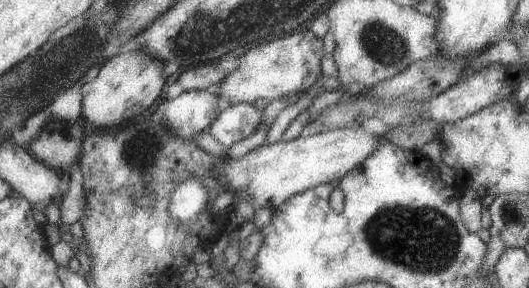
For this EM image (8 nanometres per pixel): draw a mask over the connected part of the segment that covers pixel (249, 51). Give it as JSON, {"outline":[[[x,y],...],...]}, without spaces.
{"outline":[[[307,28],[292,35],[253,45],[240,52],[240,55],[239,66],[217,85],[220,97],[228,100],[231,105],[254,103],[257,99],[269,101],[283,99],[310,89],[312,85],[320,83],[320,79],[325,76],[324,39]]]}

